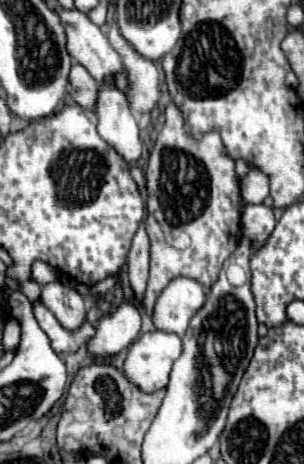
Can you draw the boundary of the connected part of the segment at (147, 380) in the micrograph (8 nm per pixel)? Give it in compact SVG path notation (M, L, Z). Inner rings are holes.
M148 332L136 338L124 360L124 374L142 392L166 388L174 360L182 354L182 340L168 332Z

